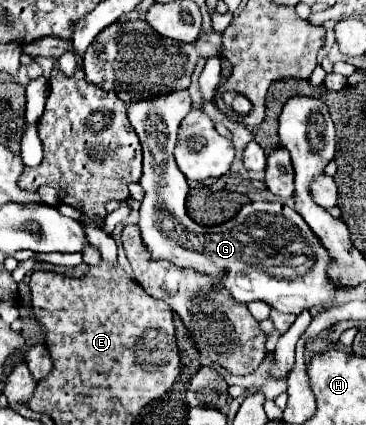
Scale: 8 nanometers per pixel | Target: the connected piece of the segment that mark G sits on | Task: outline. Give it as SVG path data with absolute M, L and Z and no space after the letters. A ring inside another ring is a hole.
M187 89L173 91L171 95L163 95L159 99L147 99L145 103L133 103L127 107L127 117L141 139L143 147L143 175L139 185L145 191L139 209L139 229L143 237L143 245L153 259L165 259L179 269L193 269L205 277L209 277L215 285L223 285L231 291L237 303L249 301L263 301L279 313L293 313L299 315L301 311L309 311L311 307L323 307L329 299L335 299L339 291L345 287L337 285L329 279L327 269L331 265L329 253L319 241L319 237L309 229L303 217L289 205L281 201L255 201L247 203L233 219L225 221L223 225L199 225L195 223L185 209L185 193L189 193L187 177L179 171L173 147L177 143L177 129L183 117L191 111L191 97Z

